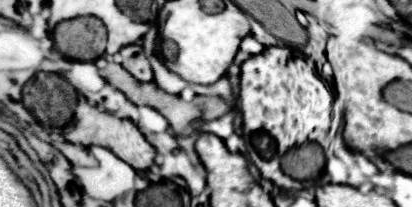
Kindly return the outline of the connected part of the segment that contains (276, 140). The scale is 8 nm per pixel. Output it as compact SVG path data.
M270 46L264 52L250 56L242 64L240 74L240 110L244 120L244 140L248 142L248 156L258 166L262 178L272 180L278 188L284 190L302 190L310 188L312 182L298 182L286 176L280 170L280 158L286 154L288 148L302 146L304 142L324 142L326 134L332 124L332 104L334 104L334 90L332 86L322 80L316 66L312 66L302 54L290 50L288 46Z

